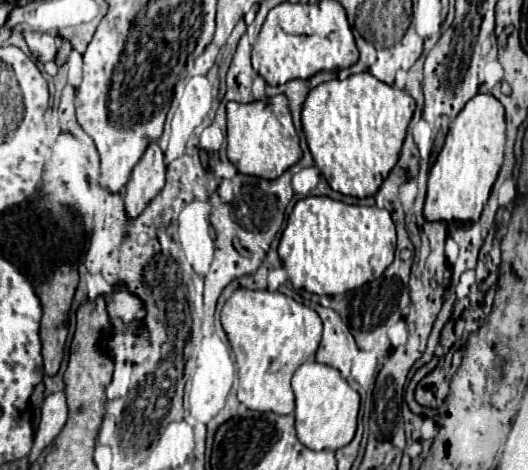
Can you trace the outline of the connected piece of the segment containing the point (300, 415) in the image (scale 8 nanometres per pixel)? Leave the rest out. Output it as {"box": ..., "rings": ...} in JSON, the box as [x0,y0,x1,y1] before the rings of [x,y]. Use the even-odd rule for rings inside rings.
{"box":[291,361,359,451],"rings":[[[305,361],[293,375],[291,381],[295,393],[295,429],[297,439],[313,449],[337,451],[351,443],[357,427],[359,413],[359,393],[349,387],[349,383],[341,377],[341,373],[329,365],[321,365],[317,361]]]}

